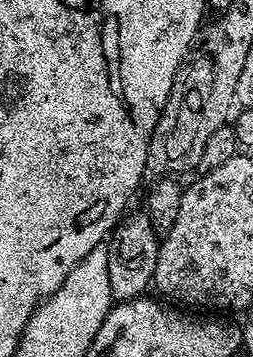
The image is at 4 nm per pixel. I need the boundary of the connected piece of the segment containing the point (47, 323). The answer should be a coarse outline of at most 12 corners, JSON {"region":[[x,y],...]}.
{"region":[[108,250],[90,251],[24,333],[98,335],[113,304]]}

